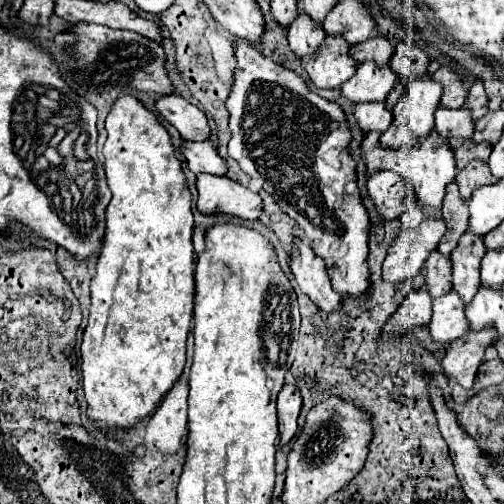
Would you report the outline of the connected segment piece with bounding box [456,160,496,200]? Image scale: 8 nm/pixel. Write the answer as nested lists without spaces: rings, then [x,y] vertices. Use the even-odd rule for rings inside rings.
[[[474,160],[472,164],[468,164],[468,168],[456,174],[456,184],[458,184],[462,200],[468,200],[476,188],[484,184],[492,184],[492,182],[496,182],[496,178],[490,174],[488,164],[478,160]]]

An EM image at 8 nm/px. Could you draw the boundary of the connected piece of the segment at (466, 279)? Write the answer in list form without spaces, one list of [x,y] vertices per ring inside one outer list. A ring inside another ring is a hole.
[[[466,232],[456,252],[452,252],[452,290],[462,298],[462,304],[468,306],[468,302],[474,298],[474,294],[480,290],[480,260],[484,256],[486,248],[482,244],[480,236],[472,236]]]

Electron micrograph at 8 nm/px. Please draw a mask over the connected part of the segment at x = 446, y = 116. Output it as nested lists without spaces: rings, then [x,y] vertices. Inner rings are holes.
[[[438,108],[436,110],[436,126],[434,134],[438,134],[444,140],[450,138],[470,138],[474,130],[474,122],[468,110],[446,110]]]

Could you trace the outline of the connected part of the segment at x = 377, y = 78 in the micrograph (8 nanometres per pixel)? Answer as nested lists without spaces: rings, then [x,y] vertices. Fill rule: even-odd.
[[[364,62],[358,66],[356,74],[342,84],[342,96],[352,104],[362,102],[384,102],[390,90],[394,88],[396,76],[386,68],[378,68],[374,62]]]

